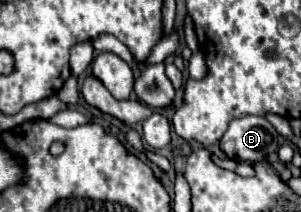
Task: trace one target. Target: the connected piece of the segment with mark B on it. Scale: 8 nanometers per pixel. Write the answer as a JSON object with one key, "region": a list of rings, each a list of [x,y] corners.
{"region":[[[238,117],[220,139],[220,149],[236,161],[256,163],[278,151],[278,131],[266,117]]]}

